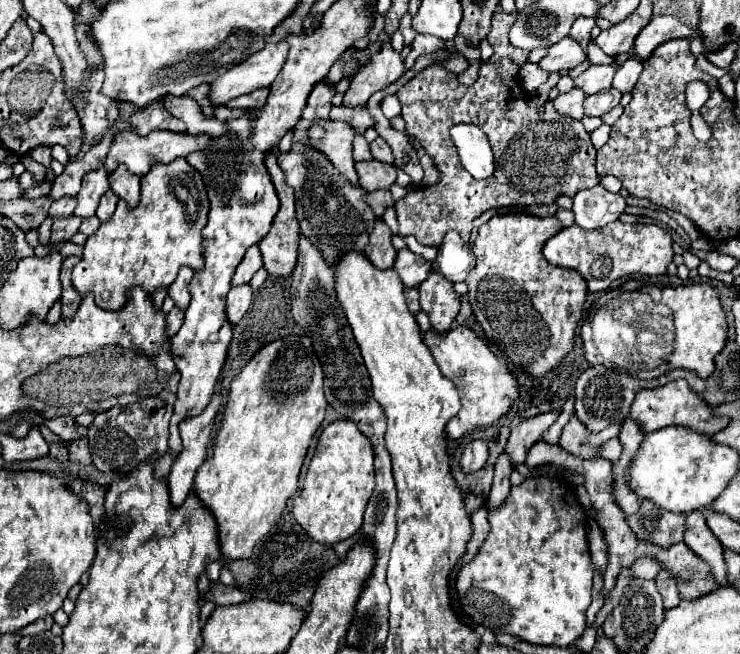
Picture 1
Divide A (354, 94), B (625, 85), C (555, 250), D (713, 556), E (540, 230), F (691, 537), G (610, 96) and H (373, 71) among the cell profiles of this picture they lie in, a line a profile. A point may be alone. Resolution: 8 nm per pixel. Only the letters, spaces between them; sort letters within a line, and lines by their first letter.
A H
B
C
D F
E
G

